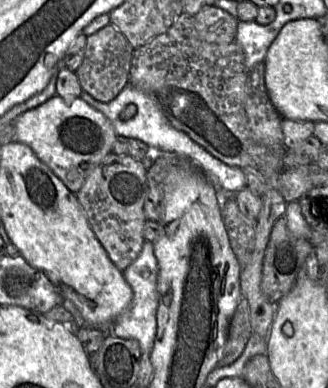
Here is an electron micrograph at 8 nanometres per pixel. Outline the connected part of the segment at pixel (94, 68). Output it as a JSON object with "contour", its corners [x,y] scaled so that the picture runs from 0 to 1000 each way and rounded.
{"contour":[[[341,62],[268,93],[253,157],[229,186],[253,237],[305,263],[341,260],[393,216],[402,139],[405,124]]]}

